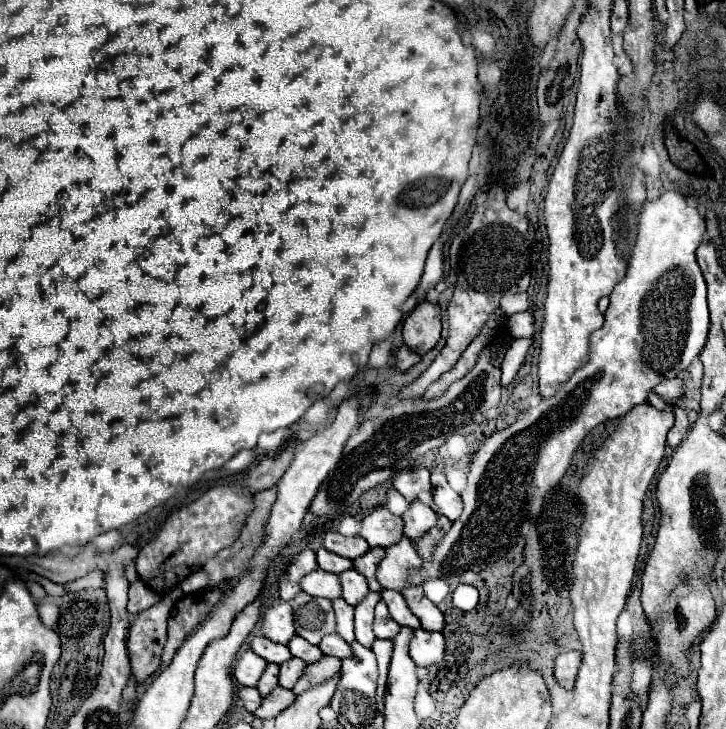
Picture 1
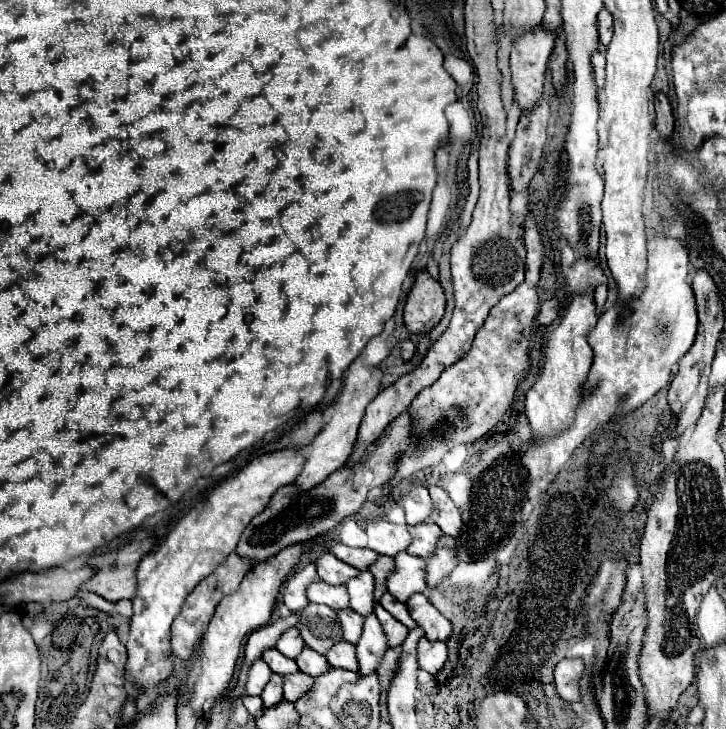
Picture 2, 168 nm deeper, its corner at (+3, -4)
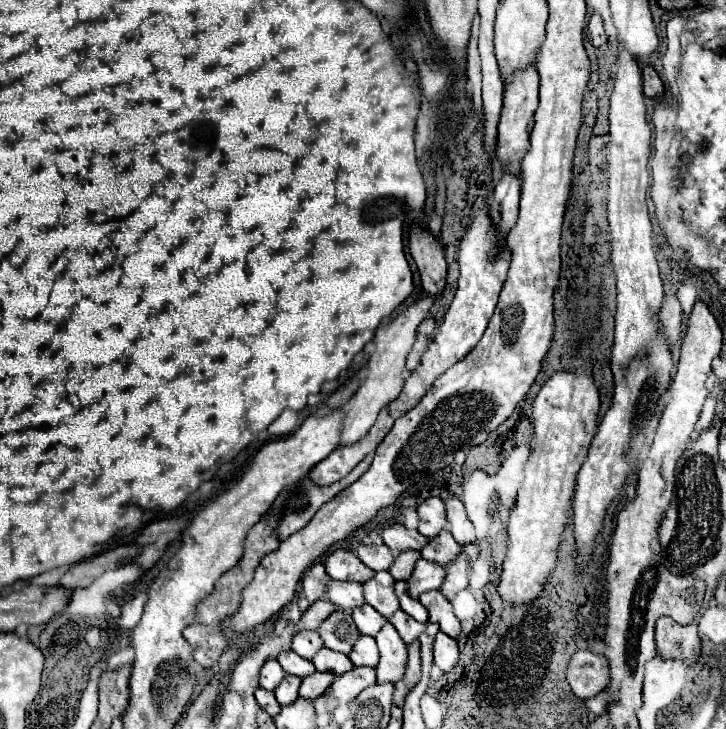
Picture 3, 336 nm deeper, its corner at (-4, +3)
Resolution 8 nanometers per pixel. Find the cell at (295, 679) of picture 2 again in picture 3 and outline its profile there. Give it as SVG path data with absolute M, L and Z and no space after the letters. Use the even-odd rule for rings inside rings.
M316 672L308 678L302 680L302 686L300 686L300 698L308 698L308 700L314 700L316 696L320 696L322 692L328 690L328 686L332 684L336 676L330 674L330 672Z

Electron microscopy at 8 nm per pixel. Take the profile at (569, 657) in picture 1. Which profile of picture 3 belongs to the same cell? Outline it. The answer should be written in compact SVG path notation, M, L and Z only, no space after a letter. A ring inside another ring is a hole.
M580 650L572 656L566 676L568 676L568 684L572 686L572 692L578 698L588 700L600 694L602 690L606 690L610 682L608 660L602 654Z

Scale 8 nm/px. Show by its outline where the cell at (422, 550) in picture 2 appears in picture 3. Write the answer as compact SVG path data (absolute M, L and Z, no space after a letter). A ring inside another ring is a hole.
M442 530L436 538L432 538L422 550L424 560L436 562L440 566L452 564L452 560L456 560L458 554L460 554L460 544L456 544L456 540L452 540L452 534L446 530Z

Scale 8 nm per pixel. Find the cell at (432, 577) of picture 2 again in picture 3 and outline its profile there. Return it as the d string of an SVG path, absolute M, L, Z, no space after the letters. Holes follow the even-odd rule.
M462 554L460 556L460 560L456 560L456 564L452 564L452 566L448 566L446 568L446 580L444 580L444 584L442 584L442 594L448 598L448 600L452 600L460 590L464 590L466 586L468 586L468 572L470 572L470 562L472 562L472 556L466 560L466 556ZM462 566L468 566L466 570L462 570Z

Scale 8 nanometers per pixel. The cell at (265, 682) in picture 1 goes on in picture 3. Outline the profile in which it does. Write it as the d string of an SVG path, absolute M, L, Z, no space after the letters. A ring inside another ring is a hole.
M286 676L286 678L280 682L280 686L274 690L276 700L278 700L282 706L292 704L292 702L298 698L300 682L302 682L302 680L300 680L300 678L296 678L296 676Z

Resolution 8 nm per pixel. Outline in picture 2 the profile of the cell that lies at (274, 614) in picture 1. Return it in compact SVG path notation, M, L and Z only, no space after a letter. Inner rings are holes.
M295 627L287 629L287 631L277 639L277 643L275 643L275 649L281 651L283 655L291 657L291 659L295 659L295 657L301 653L303 647L305 647L305 643L301 641L301 635L299 635L299 631L297 631Z

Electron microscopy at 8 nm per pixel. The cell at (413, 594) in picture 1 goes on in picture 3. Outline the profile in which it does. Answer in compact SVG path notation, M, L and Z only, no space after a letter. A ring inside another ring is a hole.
M430 590L420 596L420 602L428 610L428 622L436 622L440 630L452 638L460 634L460 622L452 612L452 604L442 596L440 590Z

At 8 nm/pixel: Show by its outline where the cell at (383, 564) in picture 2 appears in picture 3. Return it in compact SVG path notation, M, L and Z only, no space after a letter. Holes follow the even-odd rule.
M418 550L400 552L390 568L390 574L394 576L394 580L408 580L408 576L412 576L412 570L416 566L416 558L420 558Z

